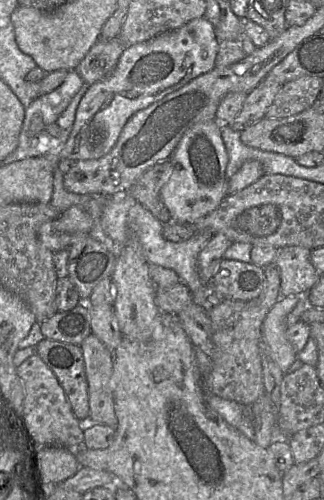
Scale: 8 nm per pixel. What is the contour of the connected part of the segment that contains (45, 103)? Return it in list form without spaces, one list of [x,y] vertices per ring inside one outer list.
[[[75,69],[68,70],[63,83],[50,93],[40,95],[26,107],[25,117],[33,119],[41,115],[47,126],[56,123],[59,116],[66,110],[72,98],[86,85]]]

